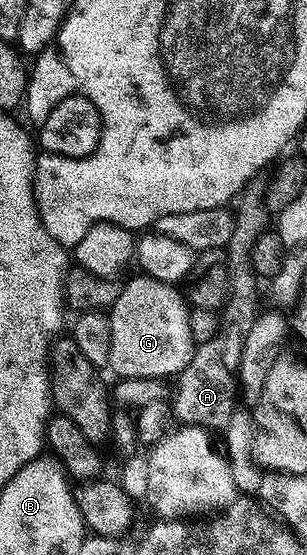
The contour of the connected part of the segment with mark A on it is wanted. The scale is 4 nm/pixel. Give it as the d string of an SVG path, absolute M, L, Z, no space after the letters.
M253 178L246 184L235 200L232 214L233 232L229 243L223 248L229 262L229 296L219 312L219 333L215 333L211 341L203 341L194 346L191 361L176 376L175 390L171 395L171 411L176 422L181 425L196 425L206 429L224 428L235 409L233 398L238 398L239 395L237 370L241 364L243 341L247 337L247 329L251 329L259 314L259 277L251 265L251 249L255 249L255 241L259 241L263 232L271 227L271 216L265 207L265 183L260 178Z

